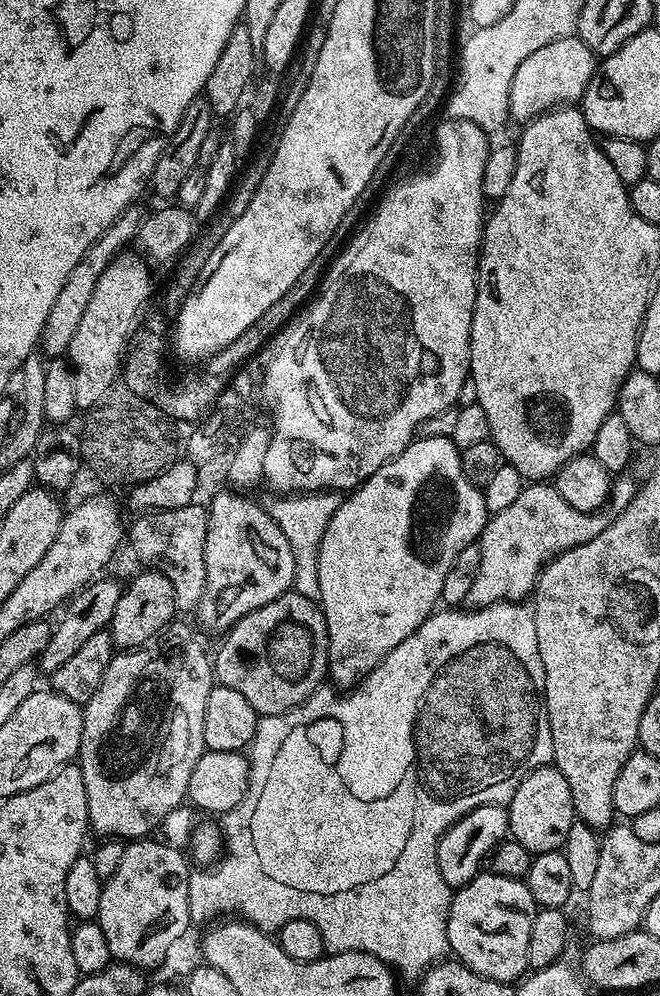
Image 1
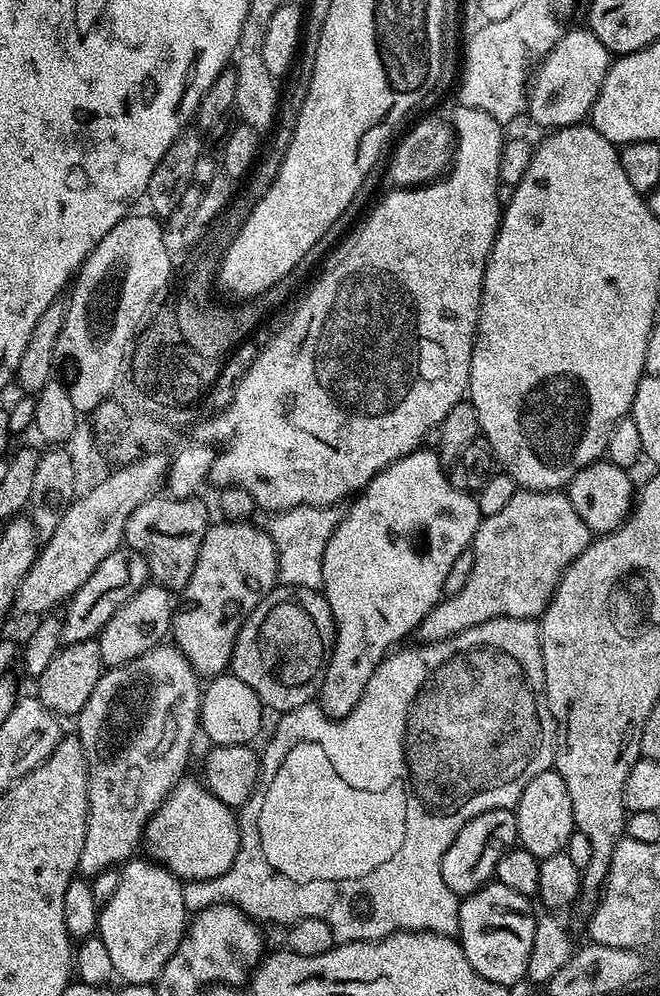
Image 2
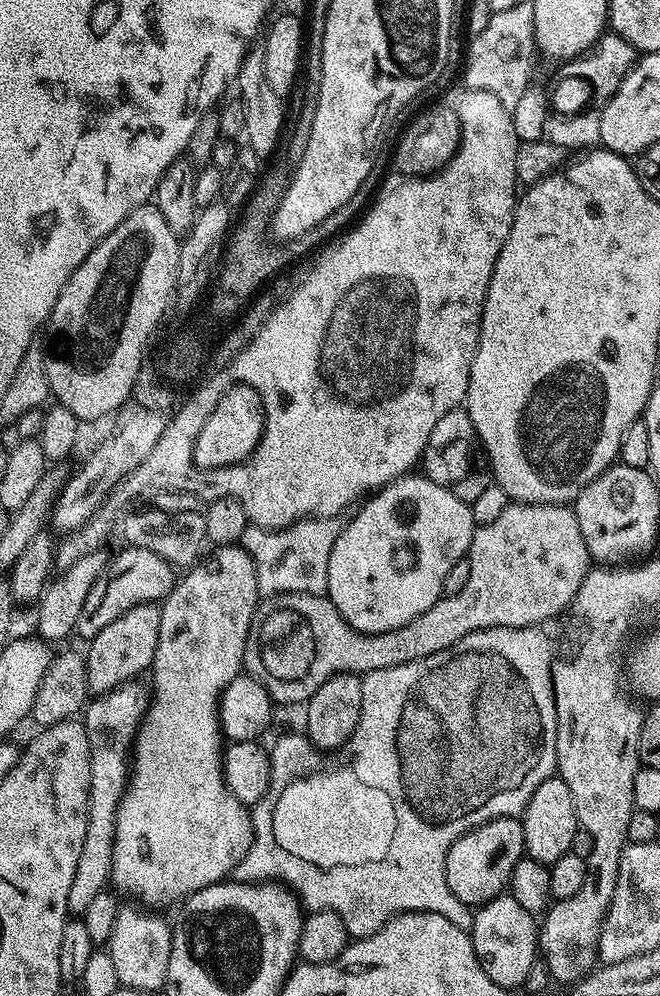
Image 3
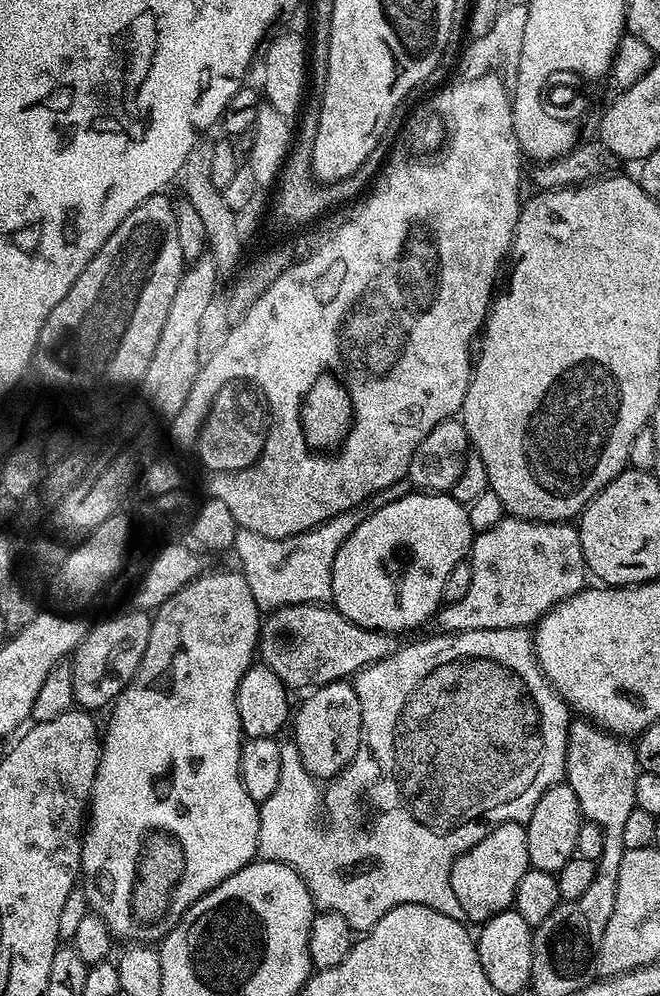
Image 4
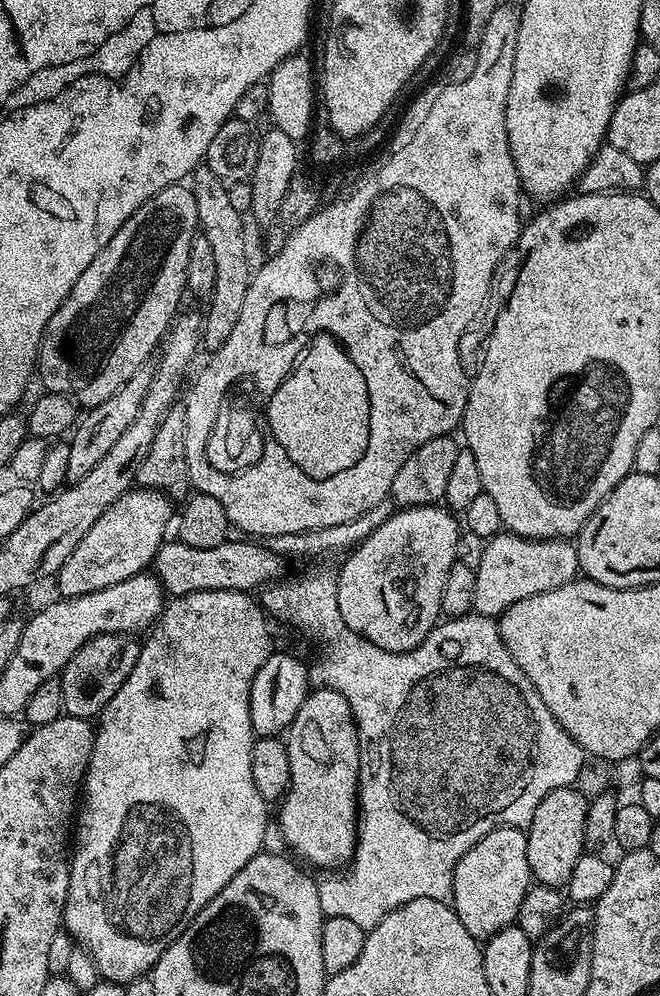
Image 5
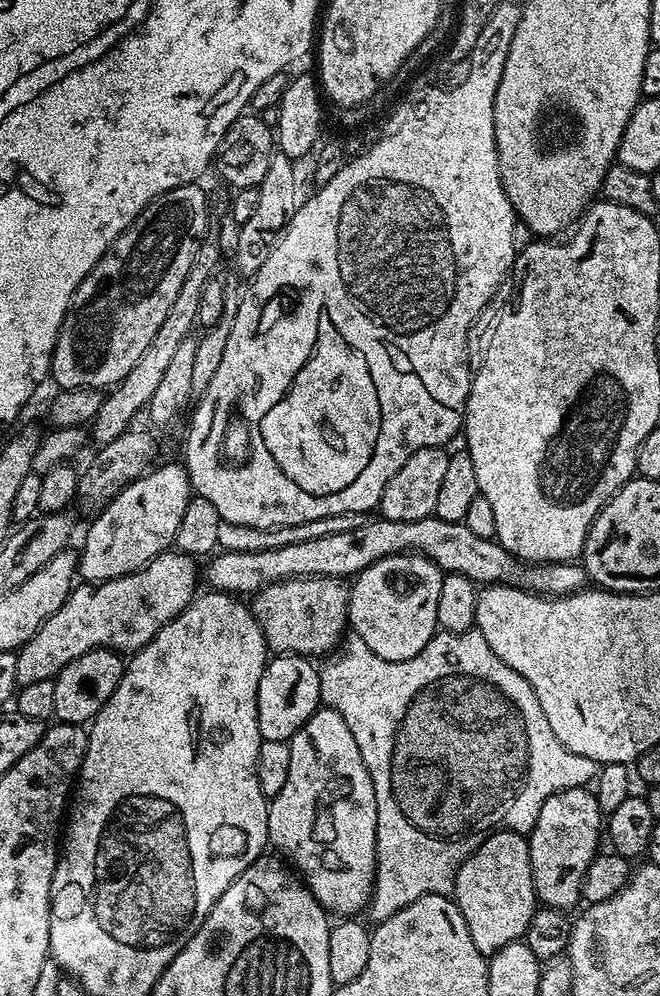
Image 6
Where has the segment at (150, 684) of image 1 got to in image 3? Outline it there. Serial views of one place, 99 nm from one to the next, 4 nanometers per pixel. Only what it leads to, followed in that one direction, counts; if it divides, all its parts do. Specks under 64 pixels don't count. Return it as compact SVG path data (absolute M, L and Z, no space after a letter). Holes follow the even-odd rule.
M129 682L97 695L82 713L86 738L90 742L90 802L86 842L82 842L82 854L78 858L78 867L74 870L74 883L70 885L68 910L72 914L84 913L91 900L109 887L112 878L116 811L128 788L130 757L140 723L144 721L150 703L149 685L140 683L144 682Z

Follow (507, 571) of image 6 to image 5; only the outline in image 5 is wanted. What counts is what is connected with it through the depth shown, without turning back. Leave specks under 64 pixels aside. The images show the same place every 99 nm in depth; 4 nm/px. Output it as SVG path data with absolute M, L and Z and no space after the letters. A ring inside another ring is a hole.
M229 538L218 546L210 546L210 550L198 550L198 546L186 546L179 542L165 542L156 552L154 575L169 597L202 590L234 590L252 594L285 575L286 560L279 552L265 545L263 548L260 545L263 543L248 538L239 539Z

